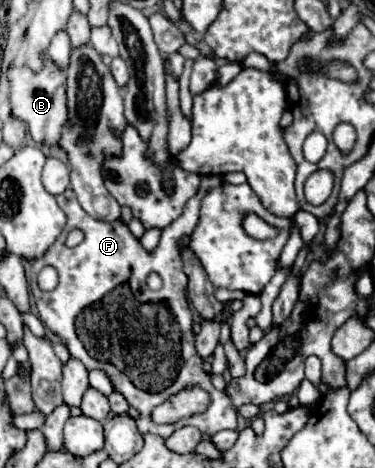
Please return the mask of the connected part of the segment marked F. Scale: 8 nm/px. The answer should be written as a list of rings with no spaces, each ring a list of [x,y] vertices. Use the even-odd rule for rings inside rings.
[[[202,176],[202,186],[198,190],[198,194],[194,198],[190,198],[184,206],[184,214],[174,220],[170,226],[166,226],[162,230],[162,236],[160,236],[160,242],[158,246],[148,252],[142,248],[140,240],[128,230],[128,226],[124,224],[124,220],[116,220],[116,222],[100,222],[96,218],[92,218],[90,214],[86,214],[82,210],[82,206],[78,204],[78,198],[76,194],[68,188],[66,192],[58,194],[56,200],[58,200],[58,206],[68,214],[68,222],[60,234],[60,238],[54,242],[54,246],[40,258],[40,260],[34,260],[32,262],[32,272],[30,272],[30,290],[34,294],[34,300],[36,300],[36,306],[38,306],[38,314],[40,314],[40,320],[44,326],[48,326],[56,336],[64,338],[64,344],[66,348],[70,350],[70,356],[80,360],[86,370],[102,370],[106,372],[106,376],[110,378],[112,386],[116,392],[120,392],[126,402],[130,406],[134,406],[140,416],[136,418],[136,426],[142,434],[146,432],[152,432],[152,434],[158,434],[162,438],[168,438],[172,436],[174,430],[182,428],[182,426],[196,426],[202,434],[206,436],[214,436],[216,432],[220,430],[234,430],[236,428],[236,408],[232,406],[230,398],[226,392],[220,392],[212,386],[210,382],[210,376],[208,372],[204,370],[202,366],[202,358],[196,354],[196,348],[194,348],[194,332],[192,332],[192,312],[190,312],[190,304],[188,304],[188,298],[186,298],[186,274],[182,270],[182,258],[180,258],[180,238],[184,234],[192,234],[196,222],[198,222],[198,210],[200,210],[200,200],[202,196],[214,188],[214,186],[220,186],[222,180],[220,176]],[[72,228],[80,228],[84,230],[86,238],[74,246],[74,248],[68,248],[64,242],[66,242],[66,236]],[[44,266],[54,266],[56,272],[58,272],[58,286],[52,290],[52,292],[44,292],[40,290],[38,282],[36,282],[36,276],[38,272],[44,268]],[[114,272],[122,272],[122,282],[128,282],[132,286],[132,292],[136,296],[138,302],[168,302],[168,306],[172,306],[172,314],[176,314],[176,322],[180,322],[180,332],[184,334],[184,342],[182,342],[182,368],[180,368],[180,378],[176,378],[176,382],[172,382],[172,386],[168,386],[168,390],[162,390],[160,394],[148,394],[146,390],[140,390],[136,388],[128,376],[124,376],[116,366],[104,366],[104,362],[96,362],[82,346],[82,342],[78,340],[76,336],[76,330],[74,330],[74,318],[76,314],[80,314],[82,308],[91,306],[93,303],[101,300],[105,294],[108,294],[112,288],[114,288]],[[150,272],[158,272],[160,278],[162,278],[162,288],[160,290],[150,290],[146,286],[146,278]],[[188,384],[198,384],[202,386],[204,390],[210,392],[210,408],[204,412],[204,414],[198,414],[198,416],[192,416],[188,422],[178,422],[174,424],[174,428],[164,428],[160,424],[154,424],[150,420],[150,412],[154,406],[162,404],[168,396],[180,392],[182,388],[186,388]]]

